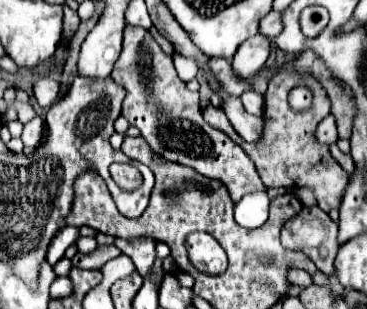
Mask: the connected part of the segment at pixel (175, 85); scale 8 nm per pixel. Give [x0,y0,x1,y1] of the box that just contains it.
[112,25,266,203]

